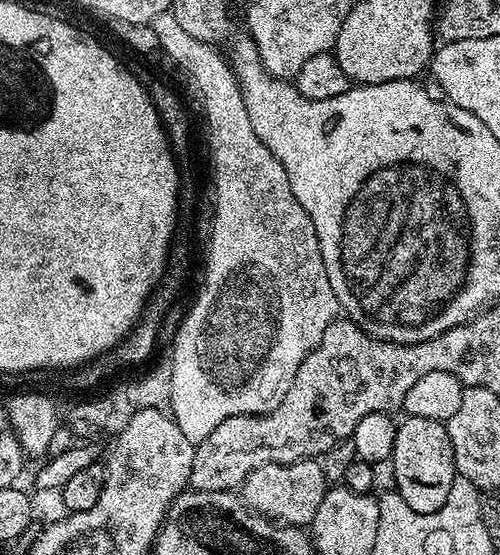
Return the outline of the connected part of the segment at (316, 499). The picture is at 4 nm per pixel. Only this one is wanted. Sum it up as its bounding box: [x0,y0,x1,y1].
[241,459,328,528]

